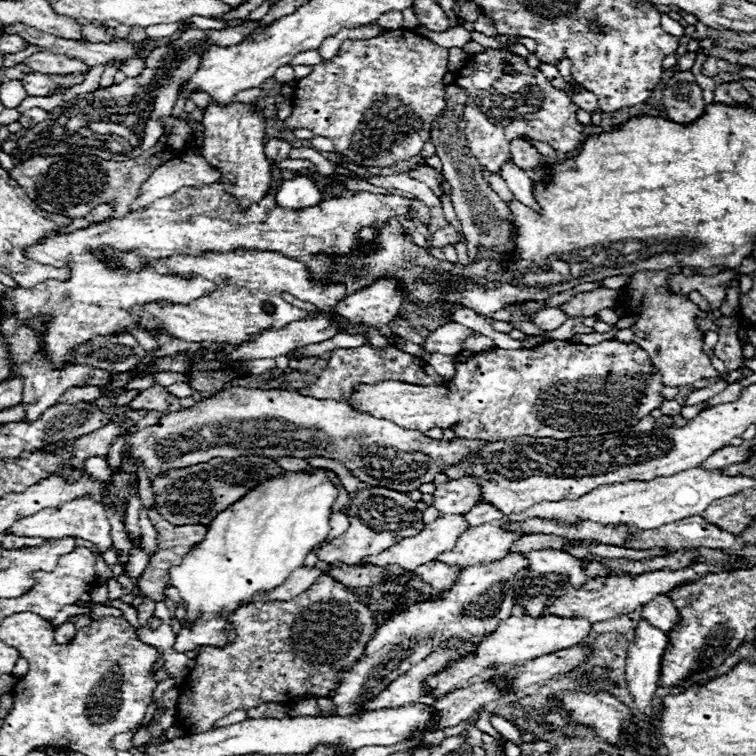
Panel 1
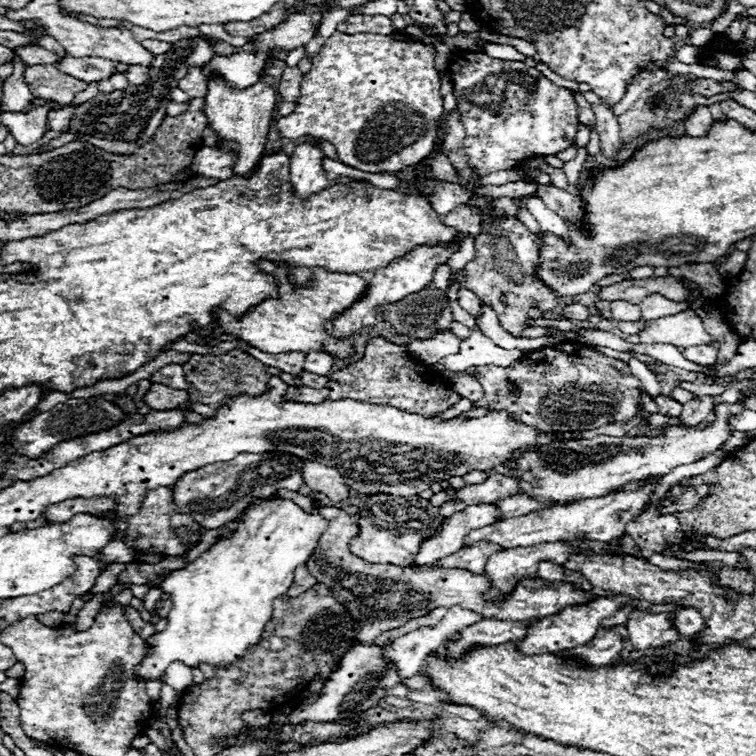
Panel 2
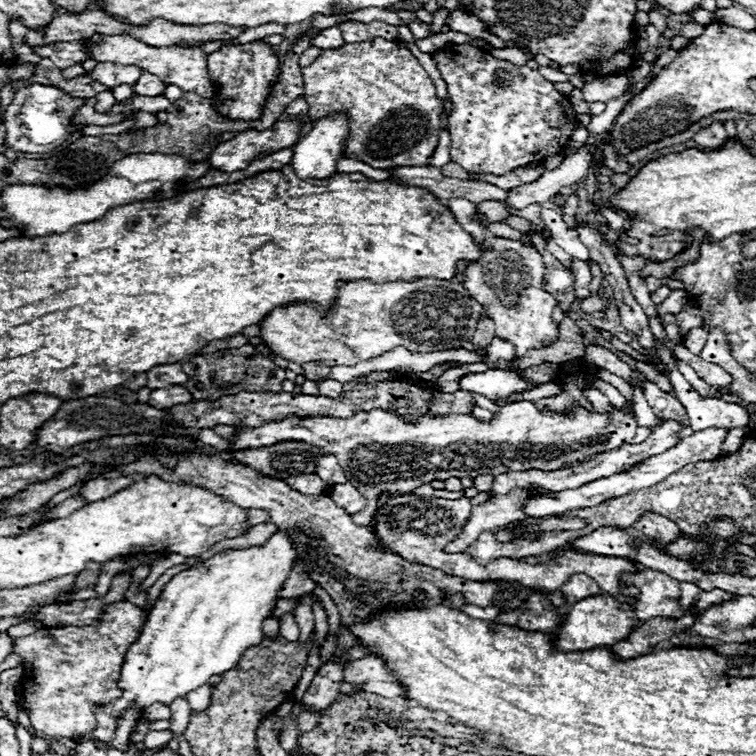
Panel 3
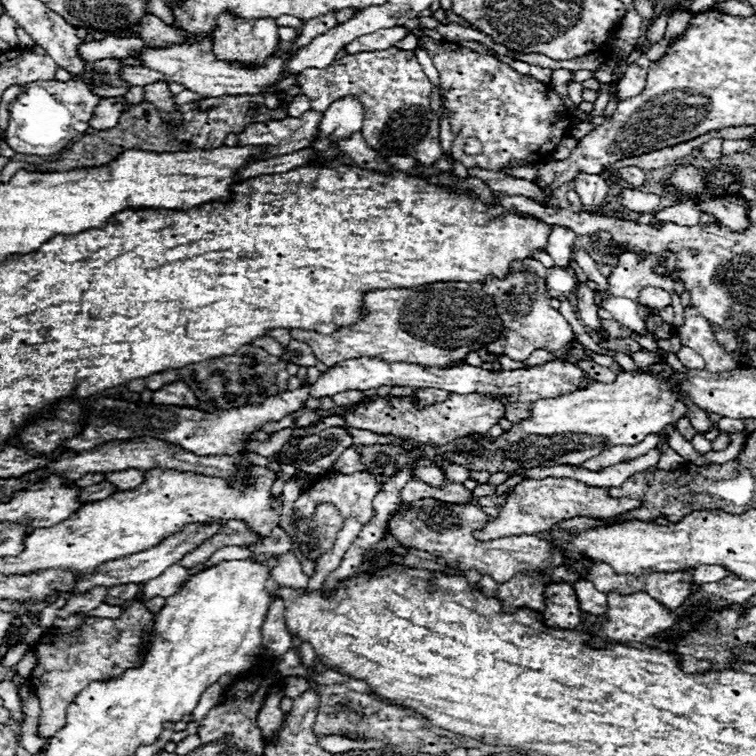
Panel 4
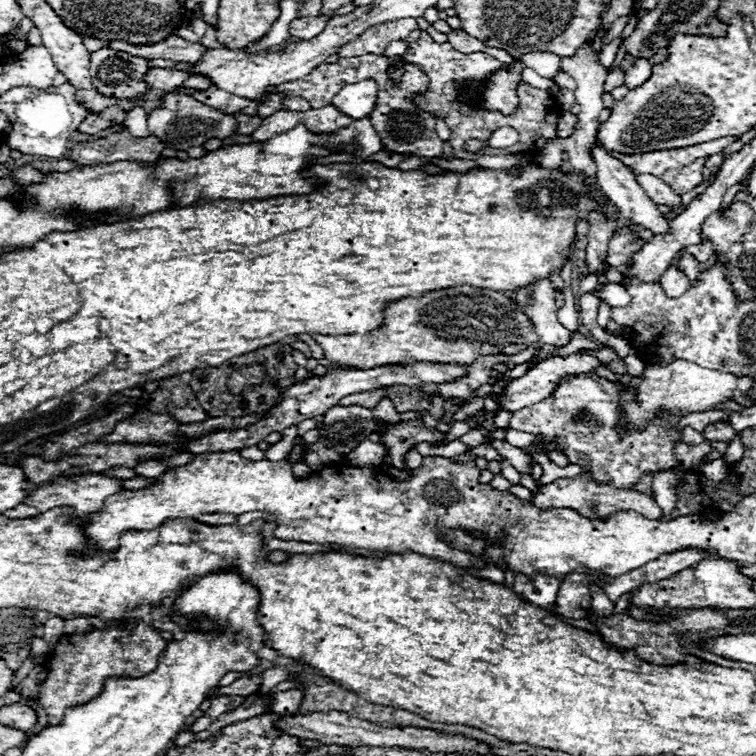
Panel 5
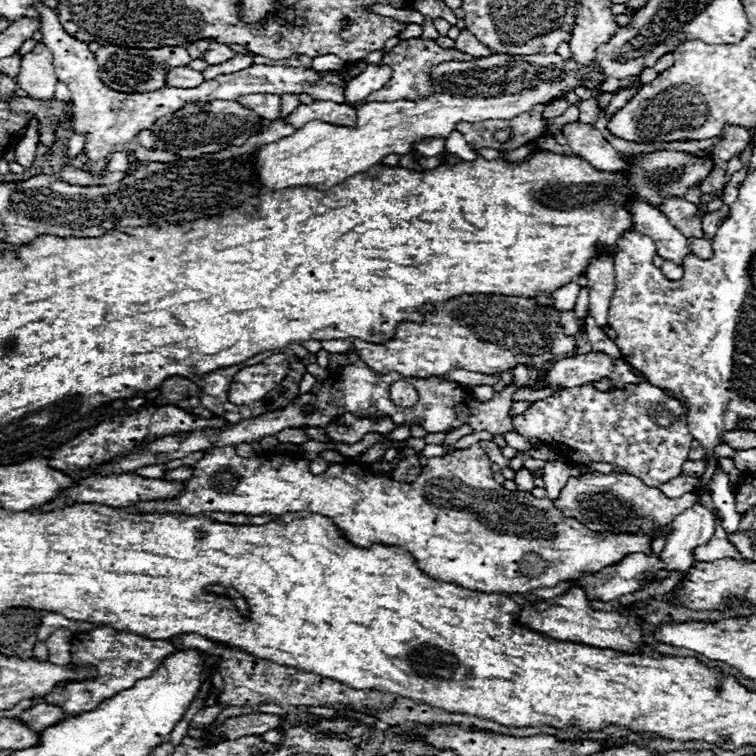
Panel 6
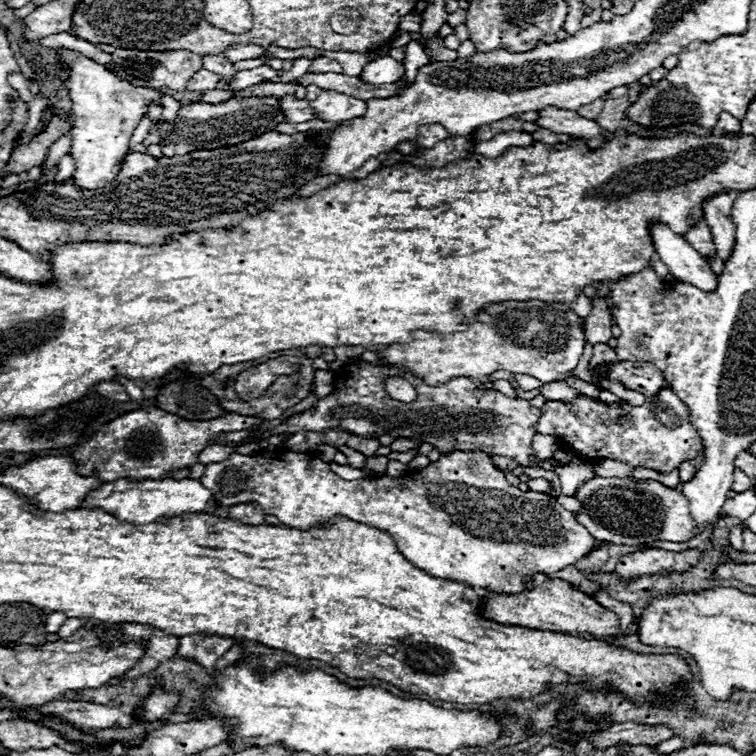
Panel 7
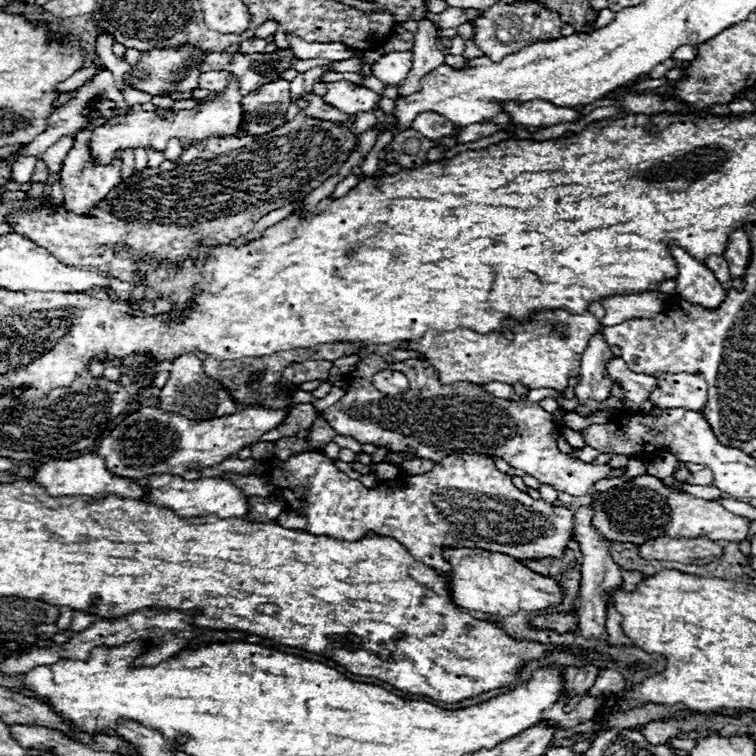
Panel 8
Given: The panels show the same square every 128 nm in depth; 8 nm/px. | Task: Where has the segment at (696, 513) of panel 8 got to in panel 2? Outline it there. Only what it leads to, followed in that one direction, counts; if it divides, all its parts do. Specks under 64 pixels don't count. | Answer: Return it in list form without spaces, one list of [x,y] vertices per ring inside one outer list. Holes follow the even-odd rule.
[[[492,504],[468,506],[462,512],[448,516],[436,534],[432,534],[430,538],[424,538],[418,554],[414,556],[414,564],[430,566],[432,562],[458,552],[464,546],[464,536],[470,530],[494,524],[496,520],[498,520],[496,506],[492,506]]]

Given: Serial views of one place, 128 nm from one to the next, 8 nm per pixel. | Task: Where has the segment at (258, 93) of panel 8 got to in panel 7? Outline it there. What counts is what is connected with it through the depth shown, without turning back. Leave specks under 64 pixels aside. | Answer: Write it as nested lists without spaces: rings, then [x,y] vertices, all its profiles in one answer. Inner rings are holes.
[[[276,96],[266,98],[234,98],[220,104],[190,104],[178,110],[174,120],[164,120],[158,106],[150,108],[150,120],[160,130],[162,154],[168,158],[184,156],[196,150],[216,150],[224,146],[236,146],[246,140],[252,140],[260,134],[266,134],[276,128],[278,122],[284,122],[284,116],[278,108]]]

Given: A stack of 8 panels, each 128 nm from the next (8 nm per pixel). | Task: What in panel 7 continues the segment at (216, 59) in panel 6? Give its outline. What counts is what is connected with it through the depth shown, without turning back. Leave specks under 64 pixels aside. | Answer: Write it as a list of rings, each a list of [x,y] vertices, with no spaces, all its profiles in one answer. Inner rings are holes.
[[[230,46],[228,50],[224,50],[224,56],[230,64],[238,62],[238,60],[248,60],[248,58],[256,58],[264,54],[264,50],[260,50],[260,46]]]

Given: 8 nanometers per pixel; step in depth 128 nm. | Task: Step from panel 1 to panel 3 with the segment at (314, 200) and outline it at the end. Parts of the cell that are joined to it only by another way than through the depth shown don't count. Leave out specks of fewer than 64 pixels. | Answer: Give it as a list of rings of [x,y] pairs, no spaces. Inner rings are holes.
[[[344,116],[316,122],[316,126],[292,148],[290,166],[294,168],[294,174],[300,180],[322,180],[336,174],[336,162],[342,158],[346,130]]]

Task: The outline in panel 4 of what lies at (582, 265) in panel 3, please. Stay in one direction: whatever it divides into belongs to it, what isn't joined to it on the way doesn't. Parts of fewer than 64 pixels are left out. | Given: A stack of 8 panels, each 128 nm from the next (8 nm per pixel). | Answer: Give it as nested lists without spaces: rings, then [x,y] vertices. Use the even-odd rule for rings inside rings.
[[[578,284],[576,290],[576,300],[581,320],[585,326],[591,327],[603,339],[609,339],[606,330],[601,326],[601,319],[598,316],[598,306],[594,304],[594,290],[590,290],[586,284]]]

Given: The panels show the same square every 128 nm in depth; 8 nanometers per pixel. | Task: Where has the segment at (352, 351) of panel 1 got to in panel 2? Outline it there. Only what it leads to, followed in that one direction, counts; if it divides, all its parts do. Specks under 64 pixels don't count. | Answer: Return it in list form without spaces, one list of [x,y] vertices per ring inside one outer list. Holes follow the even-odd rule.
[[[370,338],[358,362],[352,362],[328,374],[326,388],[290,386],[286,398],[292,398],[296,402],[324,402],[336,398],[352,398],[358,402],[390,404],[396,406],[398,410],[408,410],[420,416],[432,416],[454,406],[460,400],[460,394],[456,394],[450,386],[444,384],[444,378],[434,366],[412,358],[406,352],[406,346],[392,344],[386,338]]]

